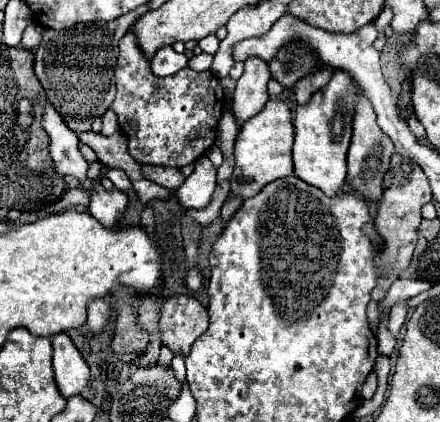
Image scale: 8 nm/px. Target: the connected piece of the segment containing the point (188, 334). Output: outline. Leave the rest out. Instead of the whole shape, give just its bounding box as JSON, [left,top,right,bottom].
[159,295,209,353]

